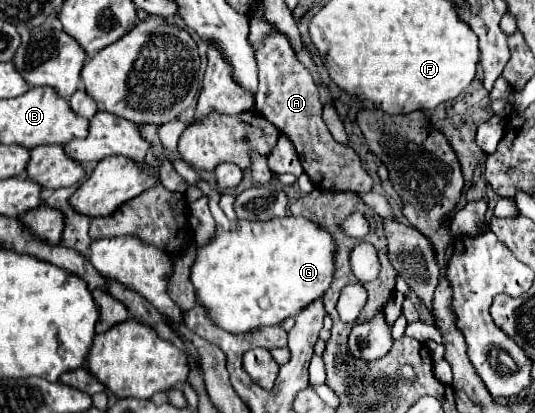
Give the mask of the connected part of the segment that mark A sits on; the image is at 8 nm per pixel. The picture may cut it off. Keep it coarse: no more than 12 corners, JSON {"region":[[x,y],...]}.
{"region":[[284,33],[254,49],[254,109],[292,141],[316,189],[372,191],[324,125],[318,87]]}

